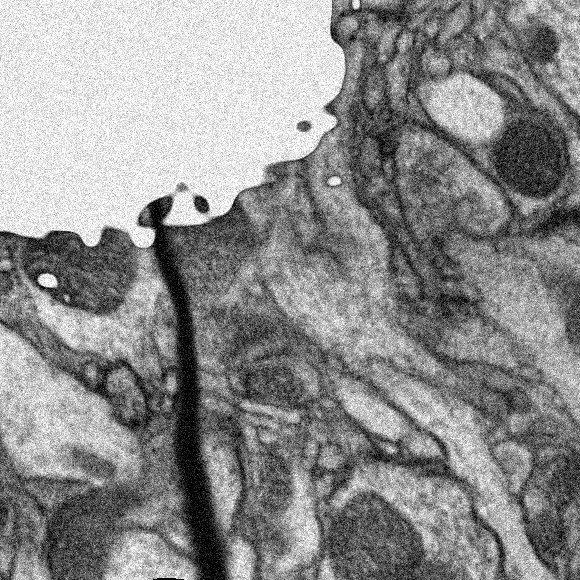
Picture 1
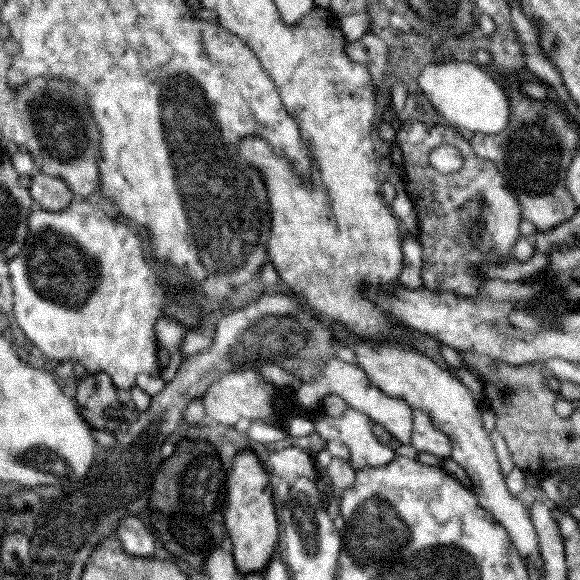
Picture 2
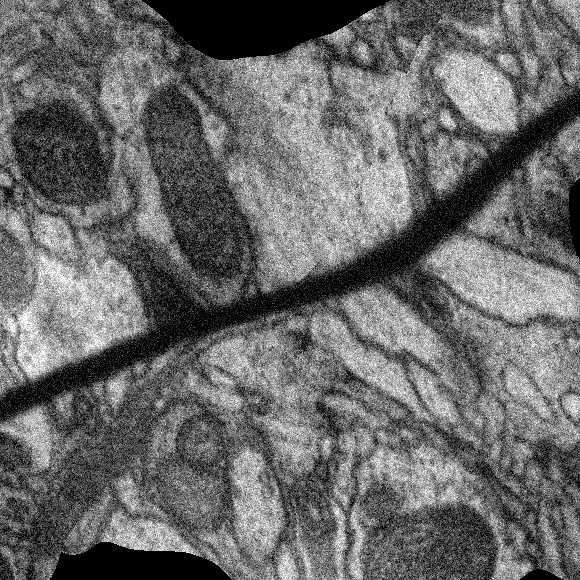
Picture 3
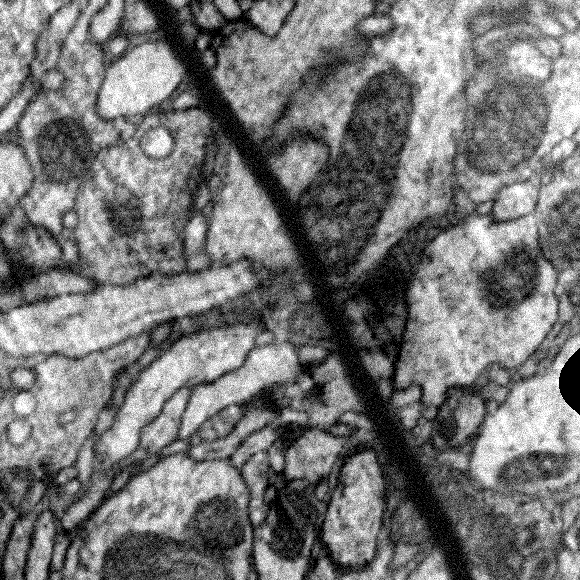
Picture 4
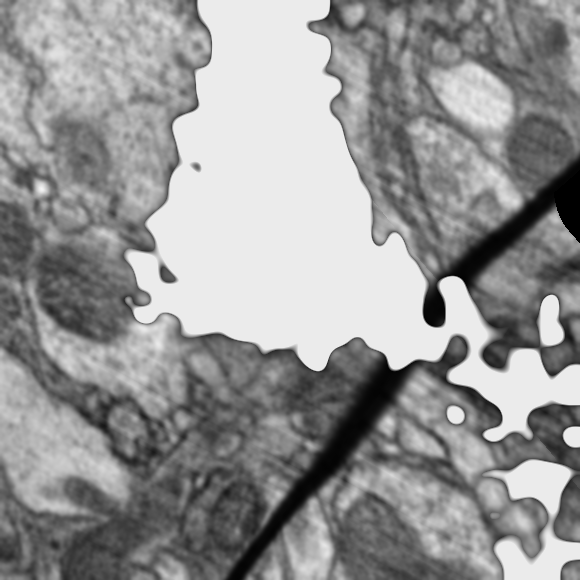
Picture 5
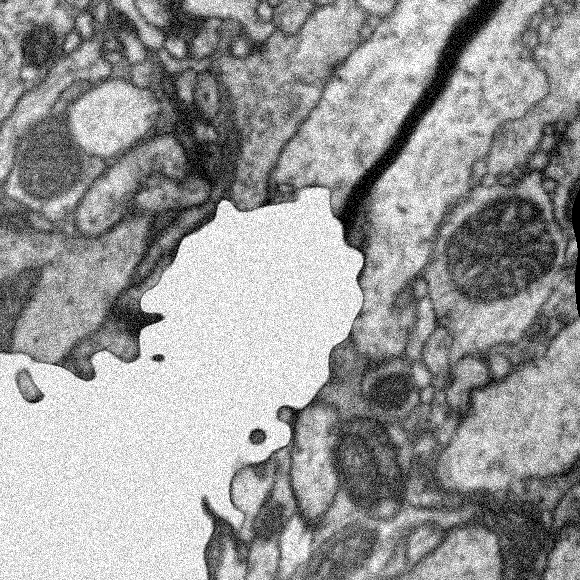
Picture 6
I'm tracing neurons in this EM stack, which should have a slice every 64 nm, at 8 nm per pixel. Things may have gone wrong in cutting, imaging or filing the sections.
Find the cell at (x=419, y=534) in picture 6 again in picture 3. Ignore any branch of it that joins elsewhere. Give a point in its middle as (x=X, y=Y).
(x=127, y=493)

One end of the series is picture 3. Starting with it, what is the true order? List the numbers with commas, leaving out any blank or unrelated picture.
3, 4, 2, 5, 1, 6

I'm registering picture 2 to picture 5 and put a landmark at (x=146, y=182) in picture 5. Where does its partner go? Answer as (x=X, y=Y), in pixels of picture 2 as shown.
(x=126, y=158)

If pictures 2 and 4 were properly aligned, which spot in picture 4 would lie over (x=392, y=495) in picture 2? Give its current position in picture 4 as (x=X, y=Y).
(x=199, y=488)

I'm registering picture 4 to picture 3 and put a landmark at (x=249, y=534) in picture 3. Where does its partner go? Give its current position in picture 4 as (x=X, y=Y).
(x=361, y=553)

